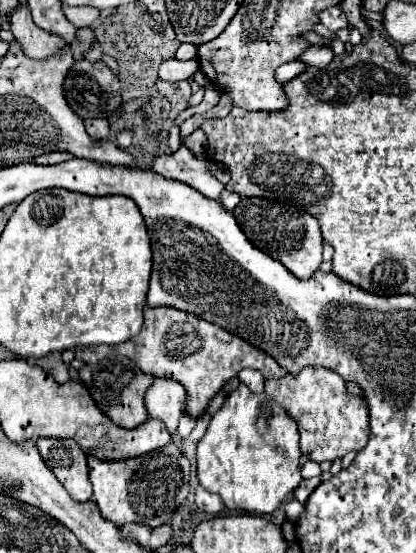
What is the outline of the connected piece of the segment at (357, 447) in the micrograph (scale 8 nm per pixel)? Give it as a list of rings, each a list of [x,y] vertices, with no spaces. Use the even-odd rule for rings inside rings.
[[[305,367],[297,375],[265,381],[265,395],[277,401],[299,427],[301,451],[313,461],[333,461],[349,451],[361,451],[369,439],[369,411],[363,397],[353,397],[345,389],[345,381],[323,367]]]

